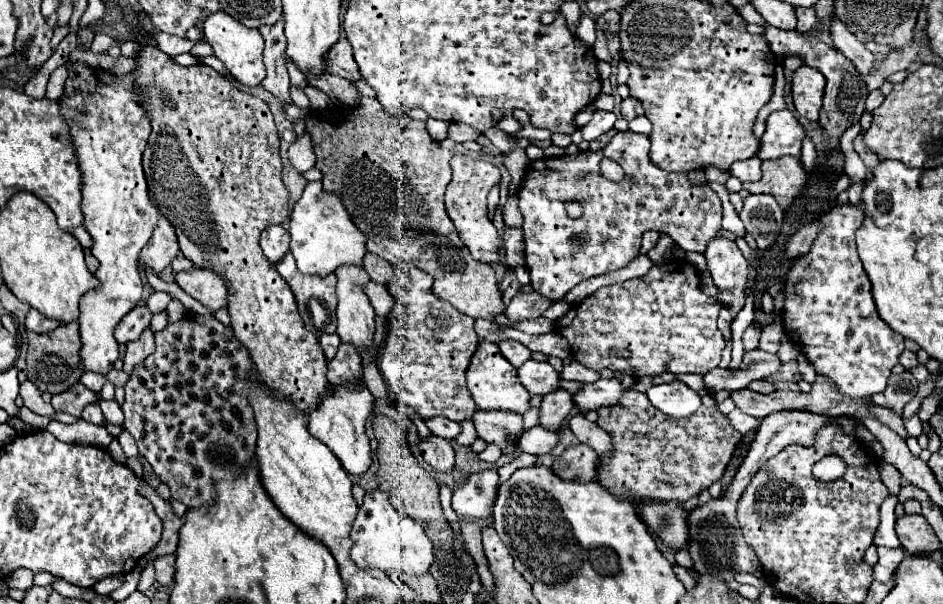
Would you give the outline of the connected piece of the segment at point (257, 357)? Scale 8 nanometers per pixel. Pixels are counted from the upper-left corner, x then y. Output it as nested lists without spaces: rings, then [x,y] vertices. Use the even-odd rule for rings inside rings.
[[[141,45],[141,53],[135,61],[139,69],[133,71],[133,75],[141,91],[145,91],[145,111],[149,111],[149,117],[153,119],[153,129],[143,151],[143,171],[149,199],[173,225],[181,253],[195,267],[211,269],[225,281],[233,333],[249,349],[263,385],[273,391],[275,397],[293,403],[297,411],[309,413],[309,409],[315,409],[321,403],[321,395],[327,389],[327,359],[319,339],[305,329],[289,285],[265,259],[259,247],[261,231],[271,225],[281,225],[289,215],[289,193],[281,183],[279,135],[273,115],[263,99],[237,89],[231,79],[221,77],[207,65],[177,65],[155,45]],[[161,93],[173,99],[175,109],[167,109],[163,105]]]

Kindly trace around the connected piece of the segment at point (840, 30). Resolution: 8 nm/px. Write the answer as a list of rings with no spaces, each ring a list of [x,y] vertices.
[[[835,15],[831,19],[831,37],[833,37],[833,43],[835,47],[857,67],[859,73],[869,73],[871,67],[873,67],[873,53],[865,49],[863,43],[859,43],[855,39],[855,35],[845,27],[845,23],[841,23]]]

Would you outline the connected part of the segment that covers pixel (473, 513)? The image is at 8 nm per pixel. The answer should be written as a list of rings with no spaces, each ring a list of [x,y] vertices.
[[[495,469],[469,475],[453,489],[451,507],[459,519],[487,519],[493,511],[499,475]]]

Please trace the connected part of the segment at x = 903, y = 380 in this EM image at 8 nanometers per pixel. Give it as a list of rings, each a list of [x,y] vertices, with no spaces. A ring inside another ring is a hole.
[[[909,371],[891,375],[887,381],[887,389],[879,395],[873,395],[871,401],[879,407],[887,407],[897,415],[901,415],[903,407],[917,395],[917,385],[919,385],[917,379]]]

